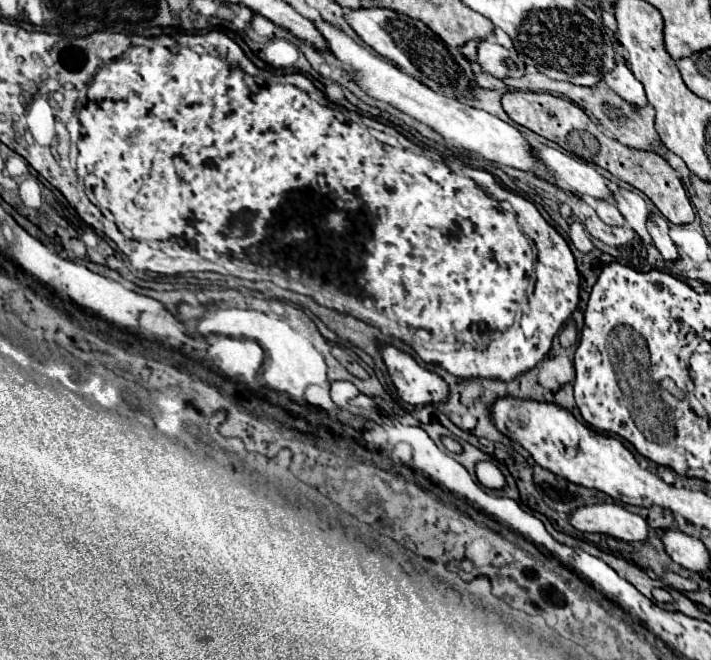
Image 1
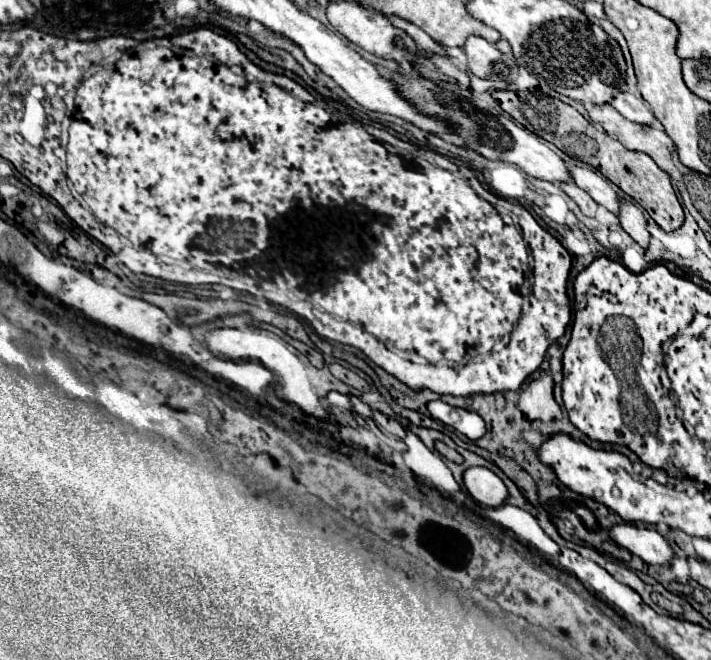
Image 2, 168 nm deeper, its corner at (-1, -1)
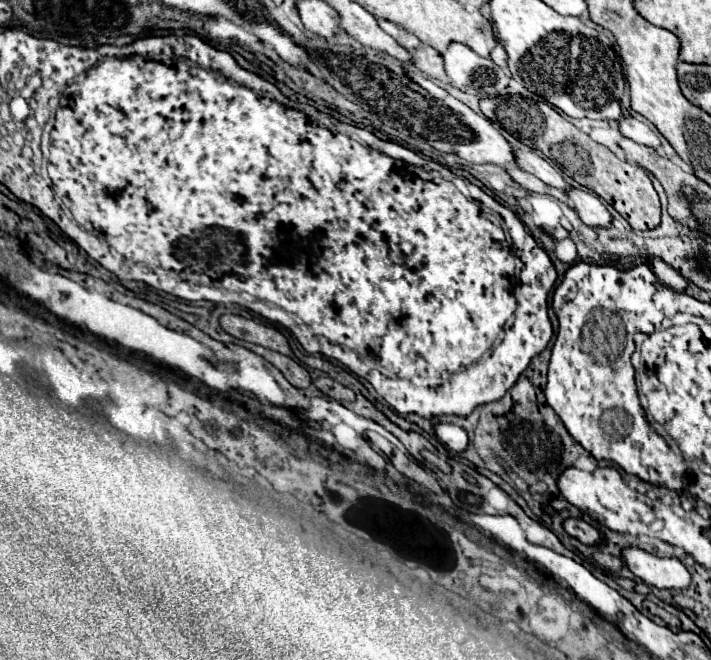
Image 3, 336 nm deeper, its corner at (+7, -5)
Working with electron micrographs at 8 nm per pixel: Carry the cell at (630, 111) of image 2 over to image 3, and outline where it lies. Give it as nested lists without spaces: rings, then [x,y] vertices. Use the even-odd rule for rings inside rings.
[[[622,116],[620,122],[618,122],[618,126],[620,126],[620,132],[626,138],[630,138],[630,140],[634,140],[638,144],[646,144],[646,146],[652,146],[652,148],[660,146],[660,140],[650,130],[650,126],[646,126],[644,122],[640,122],[640,120],[632,118],[632,116]]]

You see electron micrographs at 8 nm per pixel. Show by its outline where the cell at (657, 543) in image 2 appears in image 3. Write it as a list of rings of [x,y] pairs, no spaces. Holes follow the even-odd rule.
[[[638,546],[624,548],[622,558],[634,576],[656,588],[682,590],[690,584],[690,574],[678,558],[660,558]]]

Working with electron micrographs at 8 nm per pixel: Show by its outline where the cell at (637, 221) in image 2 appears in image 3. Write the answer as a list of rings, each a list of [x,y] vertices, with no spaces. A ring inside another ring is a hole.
[[[570,188],[568,200],[584,224],[612,228],[612,214],[604,200],[600,200],[596,194],[582,188]]]

